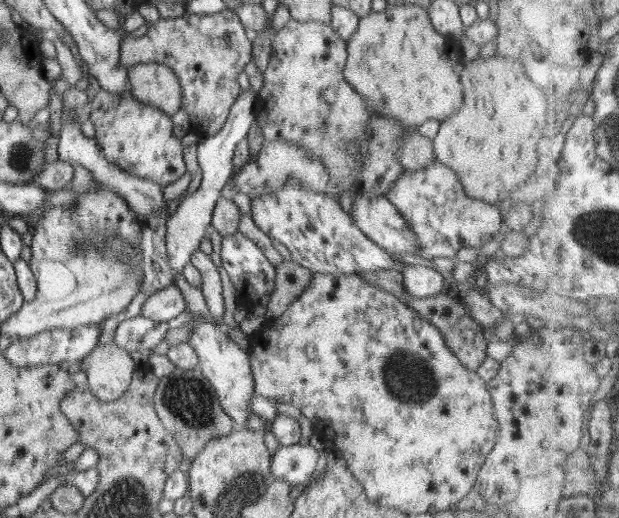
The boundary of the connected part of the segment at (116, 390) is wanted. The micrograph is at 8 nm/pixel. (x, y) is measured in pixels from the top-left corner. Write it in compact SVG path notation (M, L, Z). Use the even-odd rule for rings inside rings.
M116 343L96 344L93 350L80 361L80 371L84 371L90 384L90 393L97 400L112 402L120 399L132 382L132 375L138 368L130 356L130 351Z

